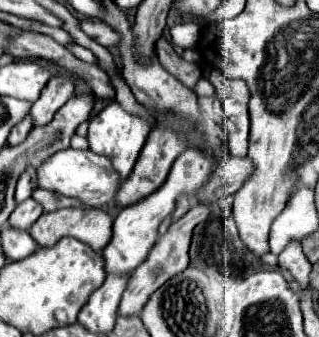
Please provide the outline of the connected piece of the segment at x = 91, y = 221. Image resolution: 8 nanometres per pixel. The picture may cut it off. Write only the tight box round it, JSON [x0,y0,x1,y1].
[29,209,113,253]

